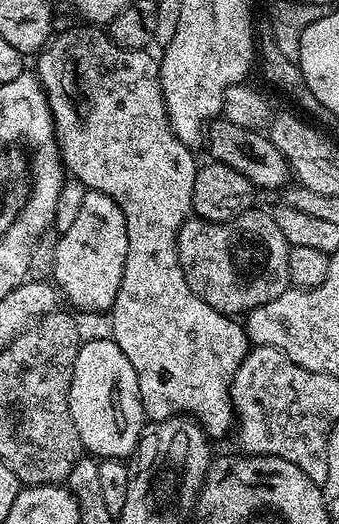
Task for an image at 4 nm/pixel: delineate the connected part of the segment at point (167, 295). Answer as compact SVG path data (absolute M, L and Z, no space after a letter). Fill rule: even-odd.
M80 24L81 26L69 26L65 31L60 34L60 32L54 33L50 37L47 45L36 55L35 61L37 61L37 67L35 67L35 73L38 80L41 82L41 87L45 90L45 95L49 101L49 111L53 114L53 133L57 136L57 146L61 152L62 163L67 167L68 173L72 177L78 178L80 182L85 186L86 190L98 190L103 192L107 196L111 196L111 200L115 200L115 204L119 204L119 208L123 212L123 220L127 224L127 260L125 261L125 267L123 268L123 280L119 284L119 292L115 296L115 304L111 311L111 317L113 317L113 331L111 331L111 337L115 345L120 348L123 352L123 356L127 356L127 360L131 360L131 368L135 368L135 376L137 377L137 383L139 384L139 396L141 397L141 403L145 409L146 419L152 420L154 422L161 422L165 418L176 418L178 416L188 416L192 421L196 422L202 430L205 431L206 435L210 439L216 440L216 438L221 438L229 429L234 429L235 426L235 411L233 409L233 397L229 394L229 390L233 387L233 377L235 372L243 364L243 360L249 355L251 349L251 343L249 340L248 334L245 333L244 325L236 317L220 314L215 308L211 308L211 304L207 304L199 296L195 296L195 292L191 292L191 288L187 284L187 280L183 276L183 268L181 267L181 261L177 255L177 233L181 230L182 223L185 222L186 218L190 217L191 211L193 209L193 189L195 188L195 176L199 169L199 162L196 162L193 159L194 151L188 146L184 146L182 142L178 140L175 136L175 132L169 127L168 118L165 115L165 102L161 96L161 72L159 69L159 62L156 57L152 58L149 55L150 51L148 49L143 50L128 50L122 46L116 46L112 38L109 37L108 33L102 27L95 26L92 24Z

